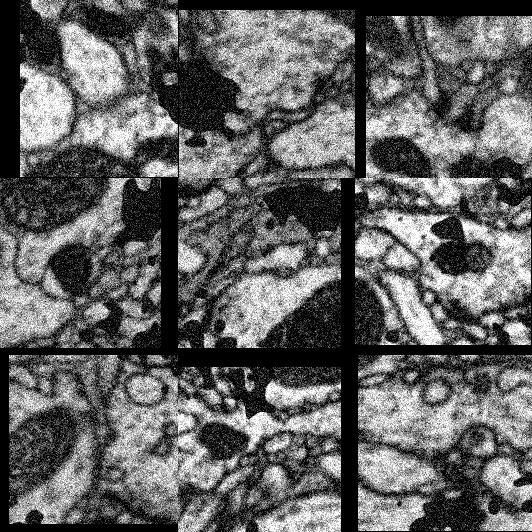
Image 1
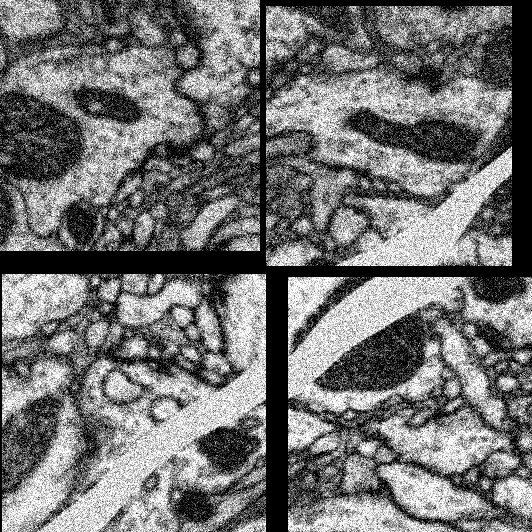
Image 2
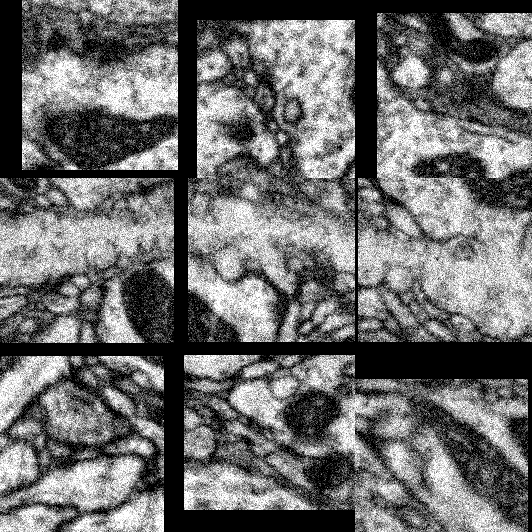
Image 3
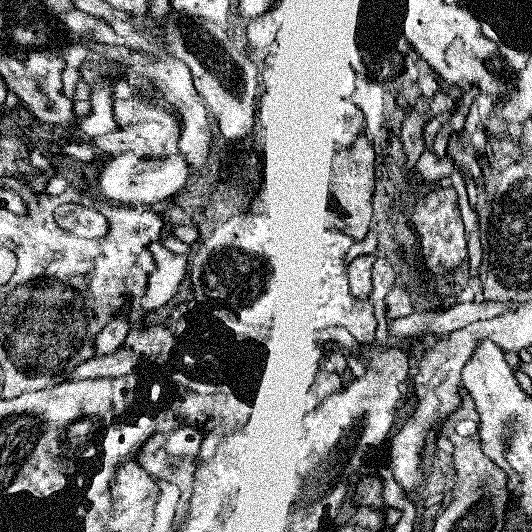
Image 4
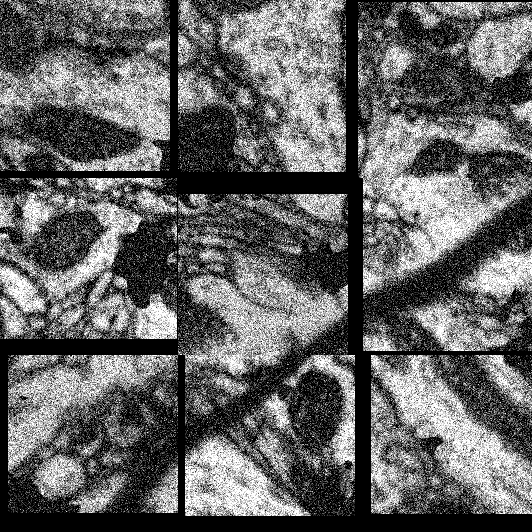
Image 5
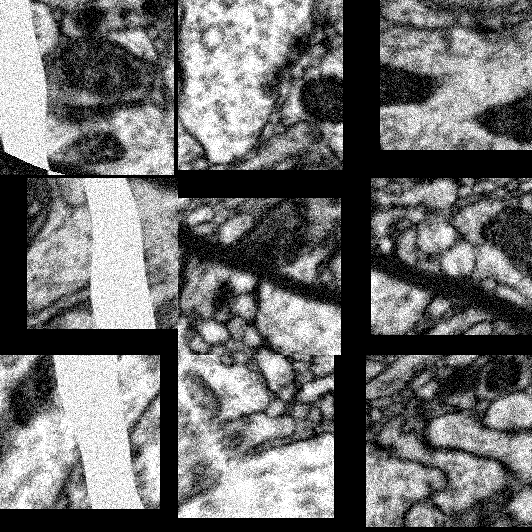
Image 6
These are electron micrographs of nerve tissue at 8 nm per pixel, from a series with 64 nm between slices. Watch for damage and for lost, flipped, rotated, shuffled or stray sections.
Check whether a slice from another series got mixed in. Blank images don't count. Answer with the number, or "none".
4

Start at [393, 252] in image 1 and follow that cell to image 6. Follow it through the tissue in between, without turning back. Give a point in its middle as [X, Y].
[459, 263]

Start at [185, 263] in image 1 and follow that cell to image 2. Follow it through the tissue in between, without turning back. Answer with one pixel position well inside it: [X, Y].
[160, 212]

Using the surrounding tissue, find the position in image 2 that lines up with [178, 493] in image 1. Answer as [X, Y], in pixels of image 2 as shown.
[180, 505]

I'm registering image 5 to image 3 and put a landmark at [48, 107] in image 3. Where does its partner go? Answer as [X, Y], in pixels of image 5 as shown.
[39, 104]

